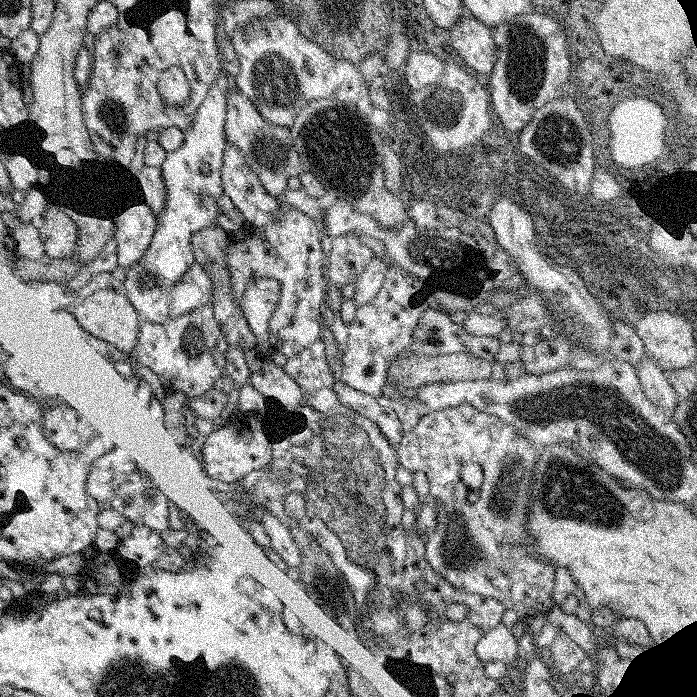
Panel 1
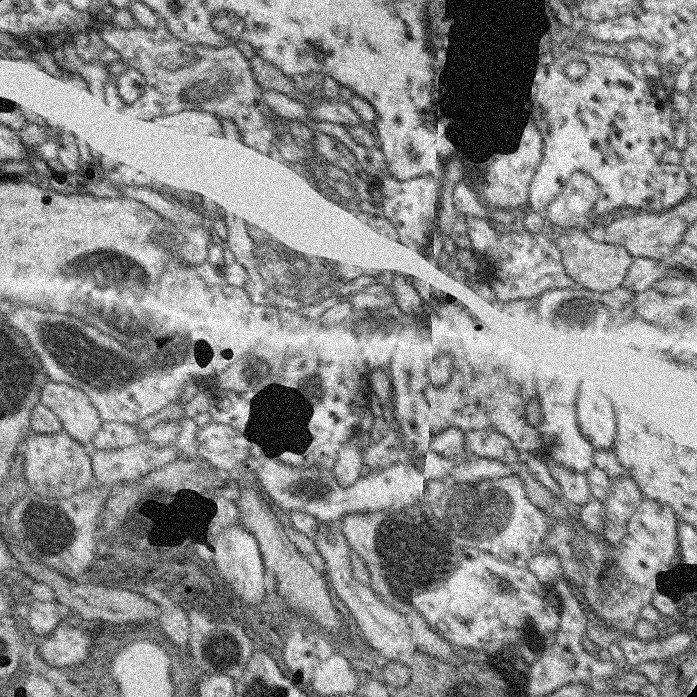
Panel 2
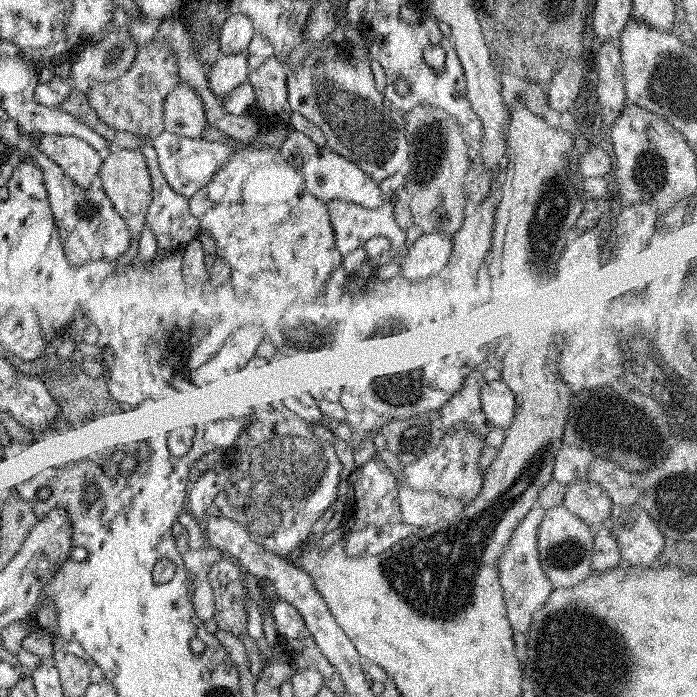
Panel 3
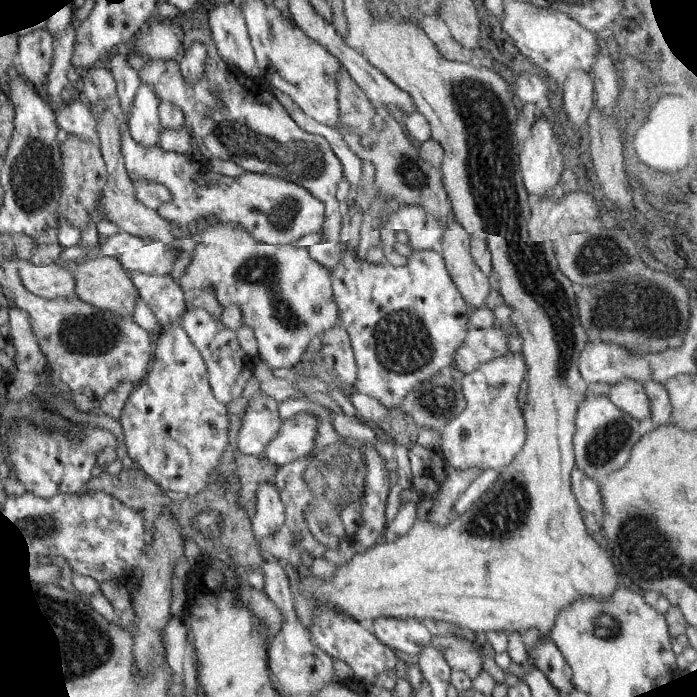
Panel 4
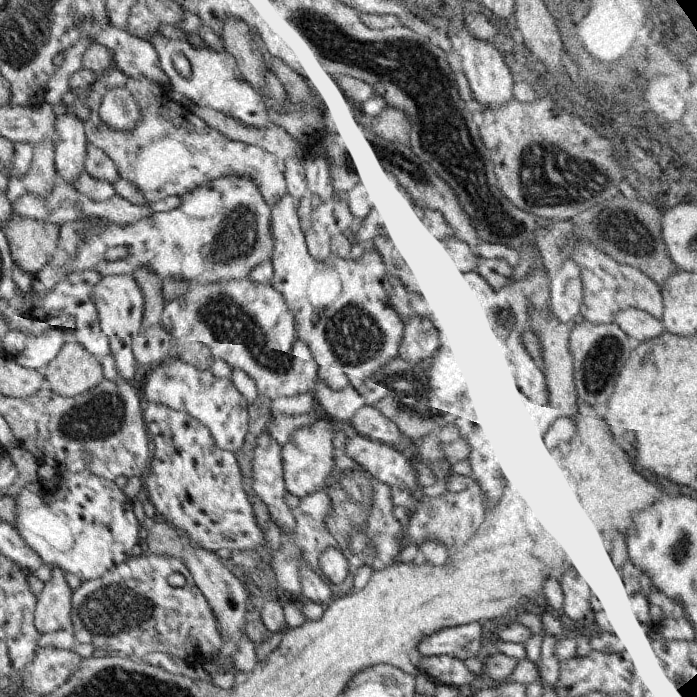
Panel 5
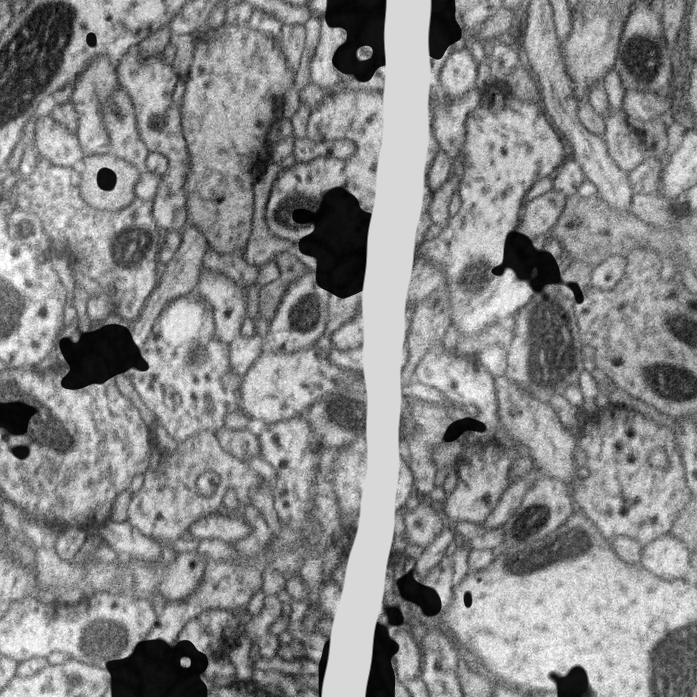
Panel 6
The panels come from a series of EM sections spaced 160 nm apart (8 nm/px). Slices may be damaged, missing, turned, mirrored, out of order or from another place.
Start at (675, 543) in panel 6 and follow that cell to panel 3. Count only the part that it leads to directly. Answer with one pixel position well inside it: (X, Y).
(639, 539)

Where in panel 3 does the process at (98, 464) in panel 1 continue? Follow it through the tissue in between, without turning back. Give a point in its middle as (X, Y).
(144, 319)

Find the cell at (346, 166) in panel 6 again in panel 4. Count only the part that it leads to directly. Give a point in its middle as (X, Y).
(276, 212)

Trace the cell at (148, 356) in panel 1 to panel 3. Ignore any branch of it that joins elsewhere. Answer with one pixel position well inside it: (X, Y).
(169, 215)

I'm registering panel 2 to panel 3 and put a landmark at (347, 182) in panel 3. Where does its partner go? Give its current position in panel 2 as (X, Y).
(447, 459)

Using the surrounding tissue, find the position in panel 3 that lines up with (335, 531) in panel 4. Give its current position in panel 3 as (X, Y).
(267, 515)

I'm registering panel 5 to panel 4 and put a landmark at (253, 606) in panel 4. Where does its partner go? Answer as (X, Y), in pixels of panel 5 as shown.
(312, 639)

